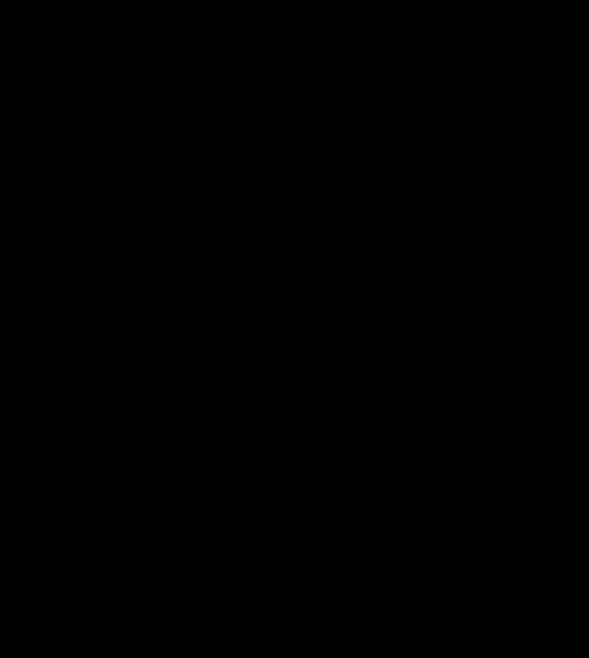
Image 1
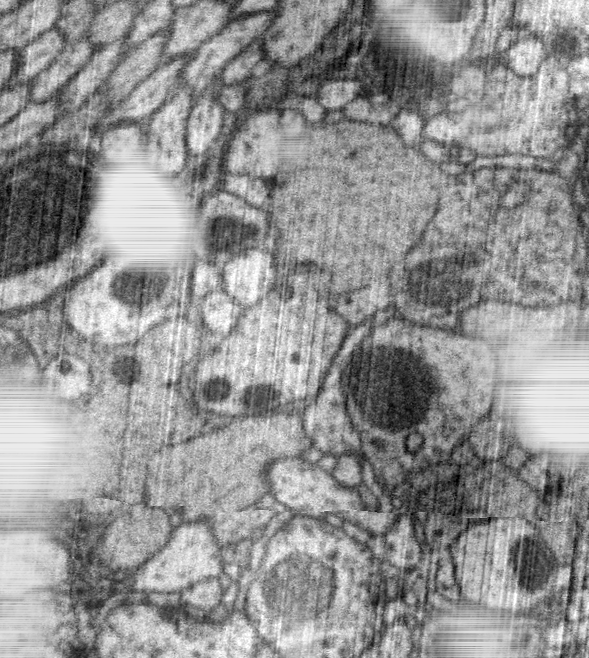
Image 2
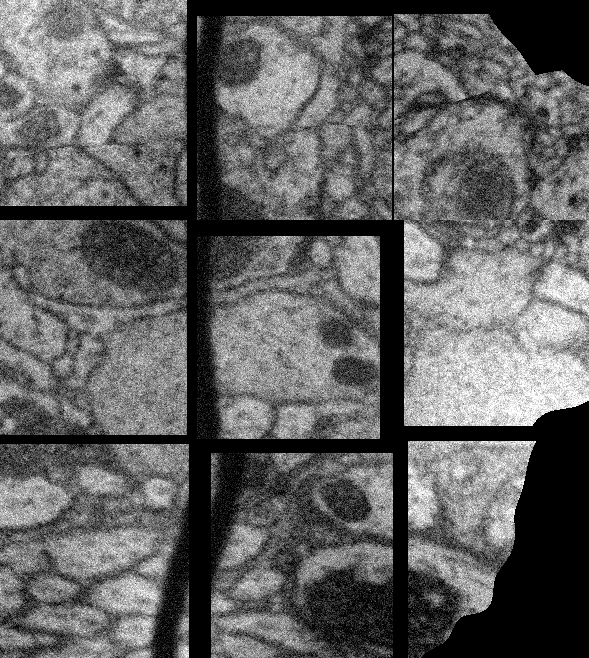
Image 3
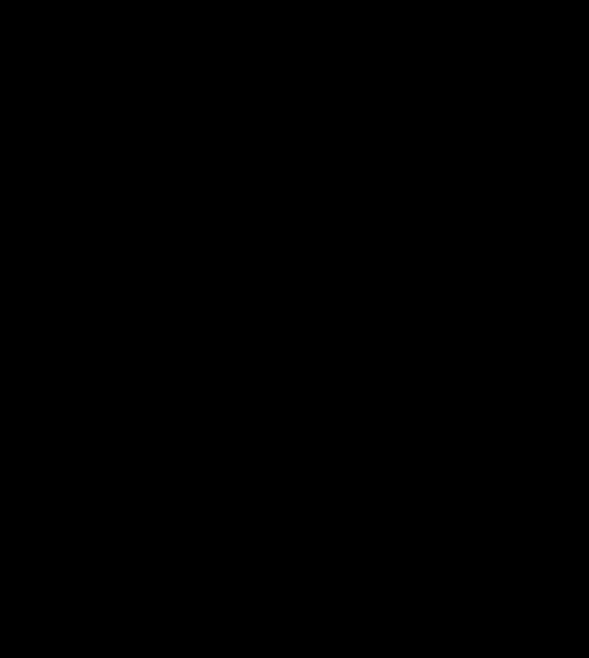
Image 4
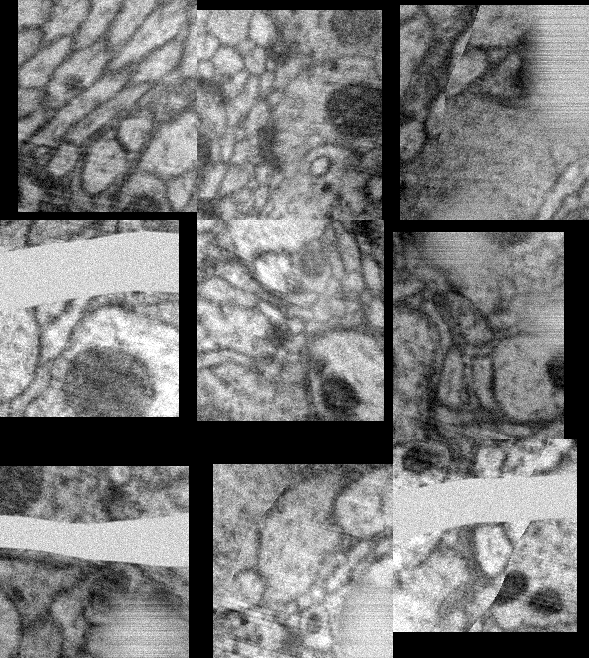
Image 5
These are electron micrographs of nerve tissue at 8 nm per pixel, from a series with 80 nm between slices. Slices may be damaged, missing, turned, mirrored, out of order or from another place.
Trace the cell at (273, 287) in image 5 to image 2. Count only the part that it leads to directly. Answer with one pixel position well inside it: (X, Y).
(527, 54)

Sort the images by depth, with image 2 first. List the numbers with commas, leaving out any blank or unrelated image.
2, 3, 5

